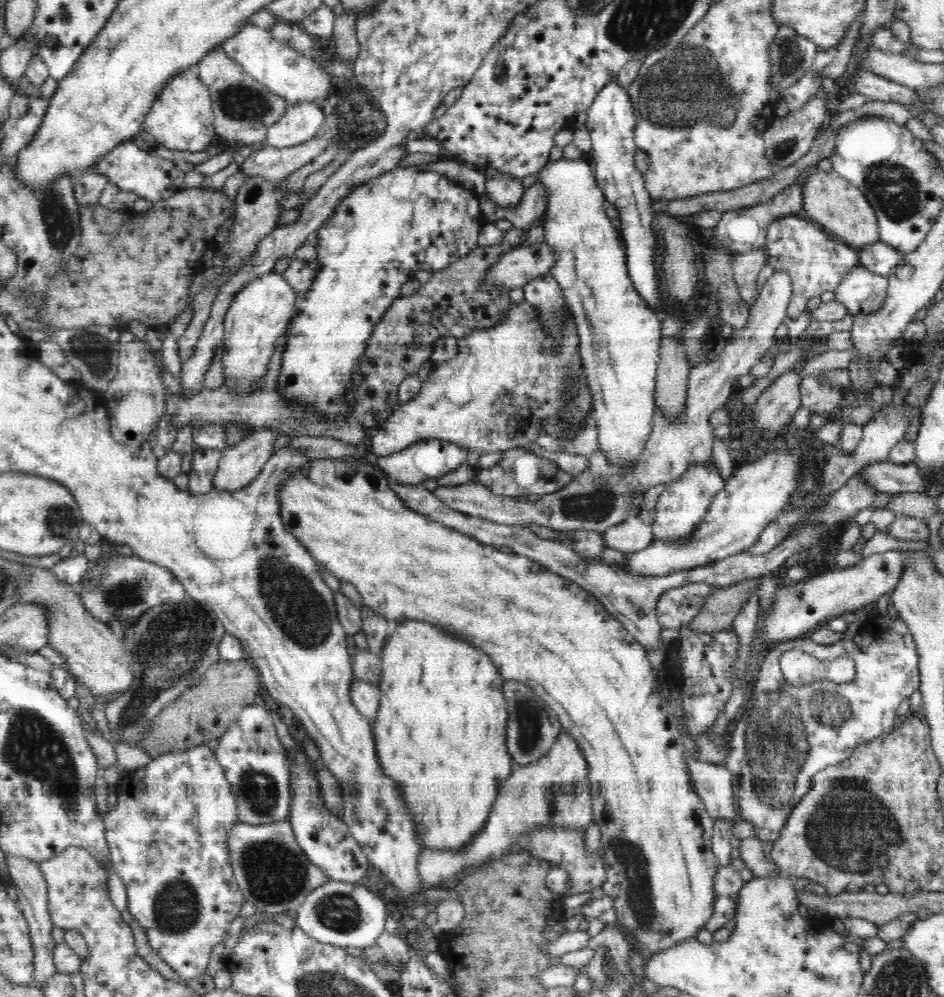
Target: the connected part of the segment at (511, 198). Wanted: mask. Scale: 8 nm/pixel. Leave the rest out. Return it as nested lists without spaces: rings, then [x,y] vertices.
[[[485,169],[486,187],[485,194],[498,206],[511,207],[520,202],[526,188],[522,186],[522,180],[511,177],[498,171],[492,172]]]

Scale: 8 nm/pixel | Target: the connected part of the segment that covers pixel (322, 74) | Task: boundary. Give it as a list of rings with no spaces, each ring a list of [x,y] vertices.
[[[256,24],[244,25],[238,34],[234,34],[234,38],[228,38],[222,44],[221,49],[240,64],[252,79],[266,86],[270,93],[286,99],[288,106],[316,103],[328,98],[333,78],[326,70],[330,61],[303,56],[294,48],[276,41],[270,32]]]

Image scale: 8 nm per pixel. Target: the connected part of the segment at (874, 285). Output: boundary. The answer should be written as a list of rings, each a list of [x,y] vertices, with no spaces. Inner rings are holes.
[[[858,266],[852,268],[836,286],[835,298],[847,306],[851,315],[874,314],[882,310],[888,285],[888,276],[880,276]]]

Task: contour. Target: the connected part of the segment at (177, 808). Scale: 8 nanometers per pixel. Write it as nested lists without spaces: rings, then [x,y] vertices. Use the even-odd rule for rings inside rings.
[[[208,745],[172,751],[136,769],[130,794],[120,794],[117,805],[103,814],[110,860],[127,890],[127,909],[146,933],[158,956],[180,975],[192,980],[206,972],[214,946],[222,942],[232,920],[246,902],[230,863],[226,838],[238,822],[238,805],[224,769]]]

